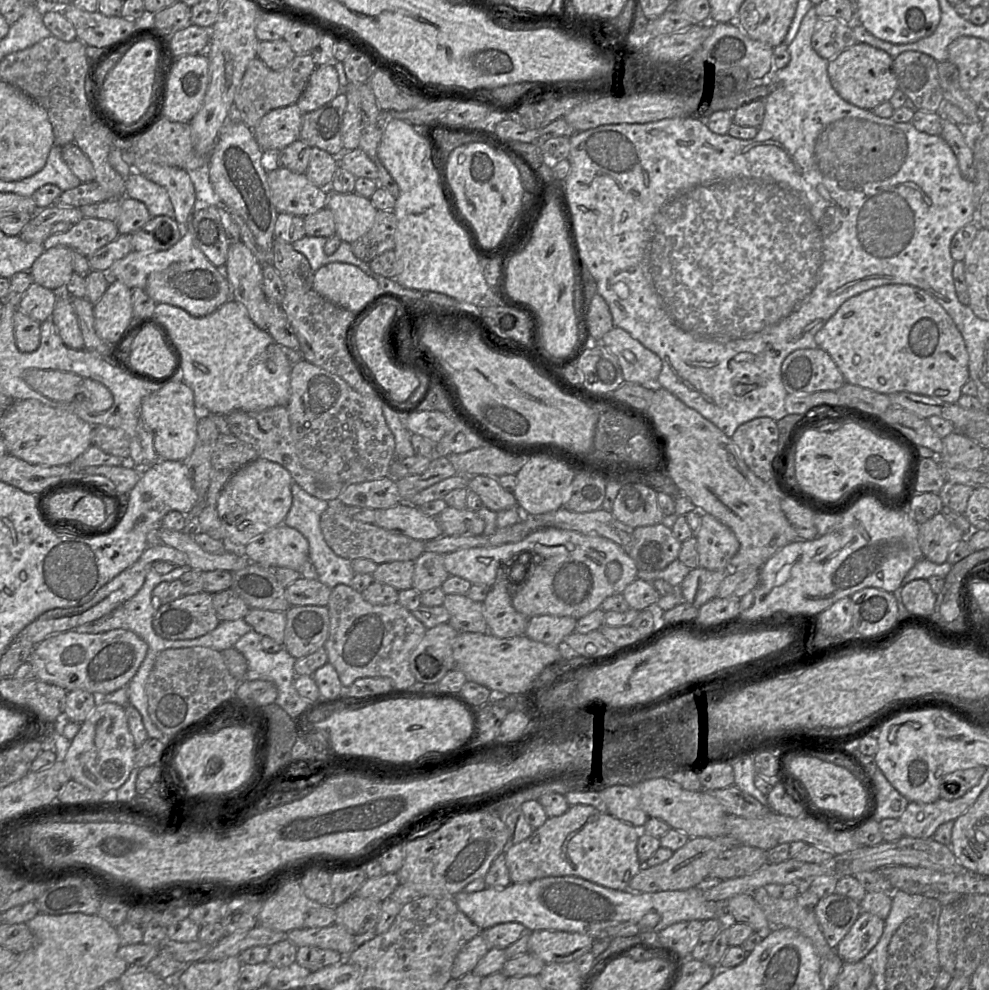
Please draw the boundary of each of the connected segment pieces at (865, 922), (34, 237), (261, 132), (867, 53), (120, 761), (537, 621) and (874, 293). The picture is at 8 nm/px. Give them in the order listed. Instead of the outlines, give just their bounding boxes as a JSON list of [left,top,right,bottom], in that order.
[[835,912,885,963],[19,204,83,243],[252,103,304,155],[828,42,898,110],[64,701,135,792],[524,615,577,647],[815,284,969,403]]

